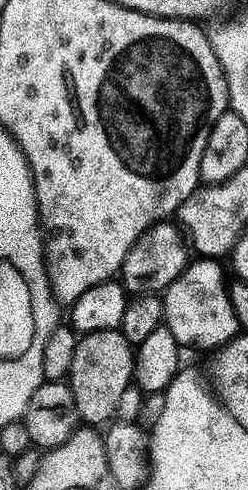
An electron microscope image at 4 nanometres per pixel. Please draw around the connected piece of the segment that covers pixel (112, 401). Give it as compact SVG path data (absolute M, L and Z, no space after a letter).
M120 329L84 334L78 340L71 354L69 385L77 400L80 419L88 427L99 428L102 422L110 423L119 414L121 396L133 385L136 347Z

